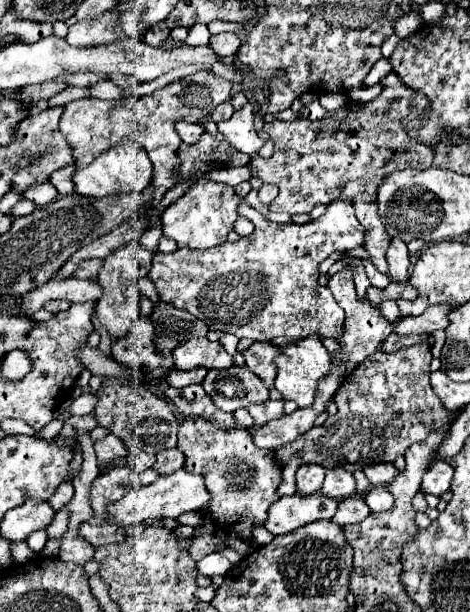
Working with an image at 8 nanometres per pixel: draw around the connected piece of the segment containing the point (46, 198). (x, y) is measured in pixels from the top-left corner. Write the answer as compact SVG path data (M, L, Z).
M45 182L41 186L31 186L23 192L23 198L35 202L37 206L45 206L57 198L57 190L51 186L51 182Z

